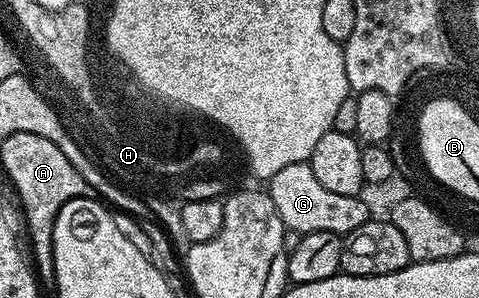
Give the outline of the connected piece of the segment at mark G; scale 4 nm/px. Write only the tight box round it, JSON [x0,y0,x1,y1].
[266,161,370,237]

